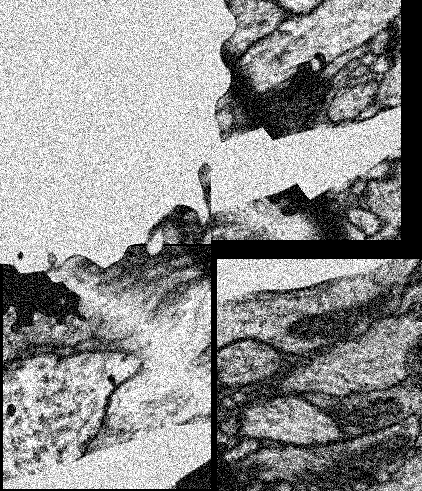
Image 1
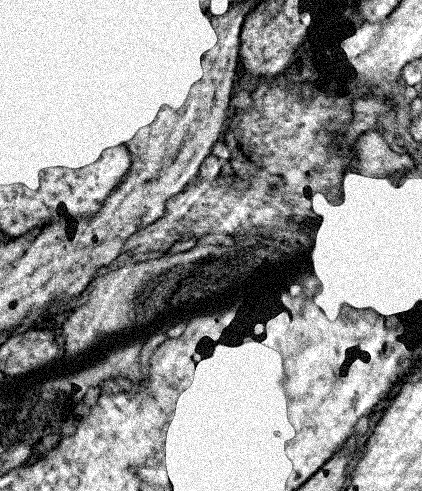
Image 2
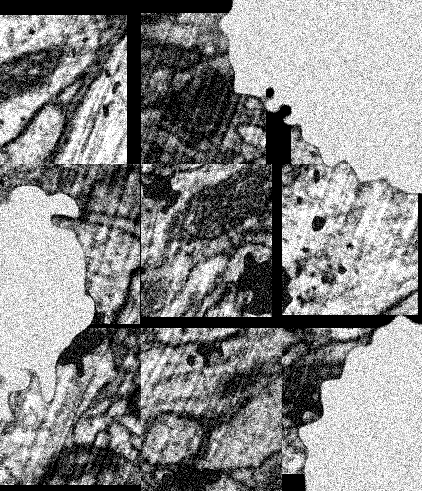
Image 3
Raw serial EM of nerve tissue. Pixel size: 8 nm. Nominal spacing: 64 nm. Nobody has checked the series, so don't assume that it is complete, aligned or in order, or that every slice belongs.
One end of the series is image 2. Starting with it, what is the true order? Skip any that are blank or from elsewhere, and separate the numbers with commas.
2, 3, 1

